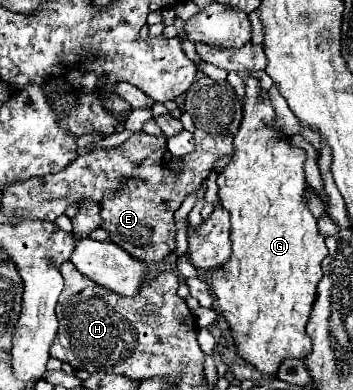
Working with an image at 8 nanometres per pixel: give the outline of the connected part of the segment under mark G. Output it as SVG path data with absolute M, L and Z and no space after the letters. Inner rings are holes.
M256 78L246 80L246 100L244 116L234 136L236 154L230 164L218 176L218 198L222 208L230 214L232 224L232 256L222 268L212 272L212 292L220 314L226 318L236 354L248 362L254 370L262 374L278 374L280 364L286 358L304 360L310 356L310 338L306 334L306 324L316 300L316 288L322 280L322 260L328 254L324 238L316 232L316 218L306 208L306 178L304 178L304 150L292 146L282 132L264 126L266 120L274 120L276 112L266 96L266 90L258 88Z

